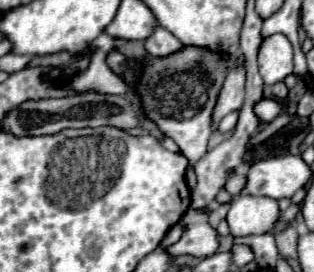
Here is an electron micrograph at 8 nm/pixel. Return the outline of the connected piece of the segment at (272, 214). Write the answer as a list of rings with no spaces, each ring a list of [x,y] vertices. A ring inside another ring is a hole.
[[[238,195],[232,199],[232,207],[228,211],[228,225],[234,237],[244,235],[260,235],[274,227],[280,215],[278,201],[268,197],[254,195]]]

